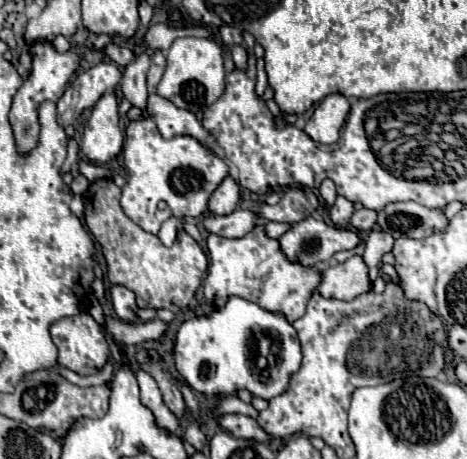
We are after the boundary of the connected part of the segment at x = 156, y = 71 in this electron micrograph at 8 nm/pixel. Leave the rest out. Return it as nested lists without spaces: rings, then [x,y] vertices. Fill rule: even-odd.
[[[155,51],[153,57],[151,57],[151,67],[149,67],[149,73],[147,73],[147,83],[151,87],[155,87],[161,81],[163,71],[165,71],[165,55],[161,51]]]

